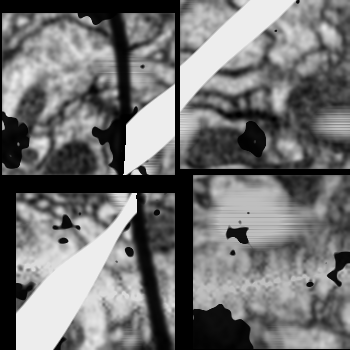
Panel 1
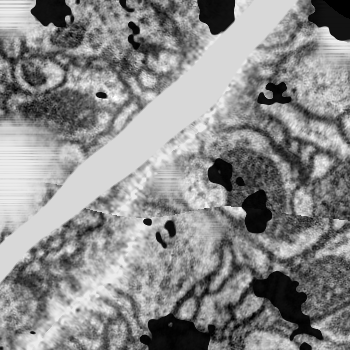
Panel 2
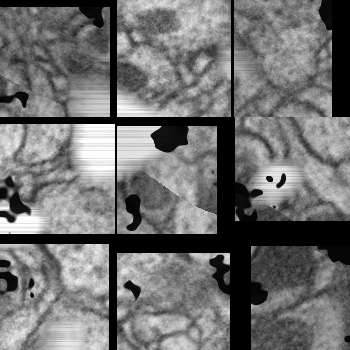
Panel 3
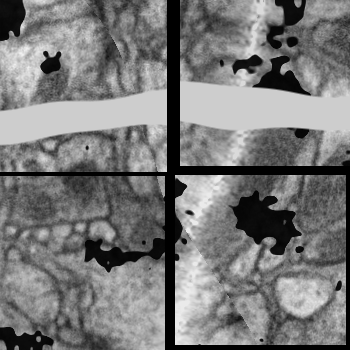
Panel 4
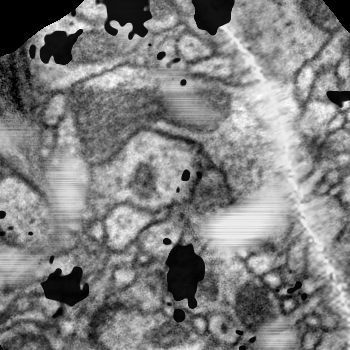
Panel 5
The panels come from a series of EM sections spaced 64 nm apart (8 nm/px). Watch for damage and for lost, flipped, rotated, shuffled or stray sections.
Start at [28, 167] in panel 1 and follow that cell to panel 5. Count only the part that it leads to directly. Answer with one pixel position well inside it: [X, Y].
[221, 328]

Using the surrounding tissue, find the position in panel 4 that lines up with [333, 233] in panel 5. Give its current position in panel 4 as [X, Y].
[19, 303]

